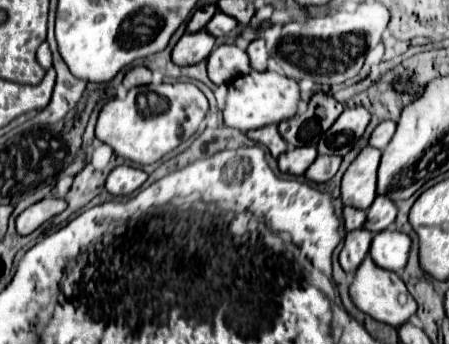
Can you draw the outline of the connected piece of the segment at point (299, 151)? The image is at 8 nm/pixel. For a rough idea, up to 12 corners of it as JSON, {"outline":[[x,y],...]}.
{"outline":[[295,147],[279,155],[279,171],[303,175],[317,159],[315,147]]}

